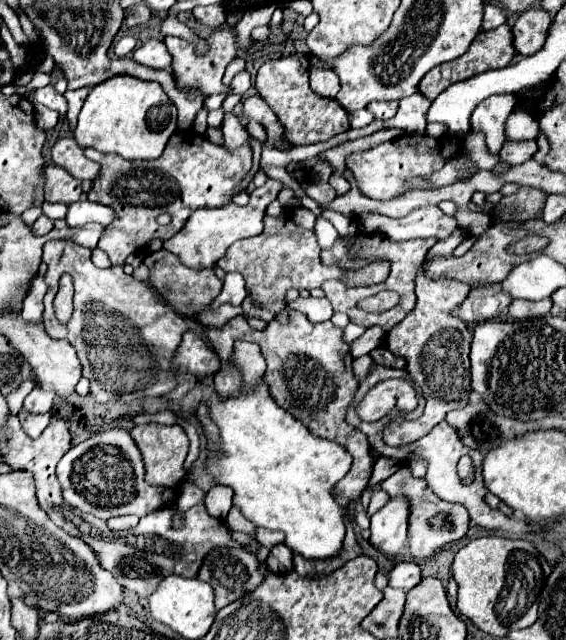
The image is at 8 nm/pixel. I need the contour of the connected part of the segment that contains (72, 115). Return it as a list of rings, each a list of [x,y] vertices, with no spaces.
[[[91,87],[77,89],[77,91],[65,91],[65,93],[63,93],[65,99],[67,99],[67,103],[69,103],[69,109],[67,109],[67,120],[71,132],[75,130],[79,112],[81,111],[81,107],[83,107],[85,97],[89,95],[89,91],[91,91]]]

